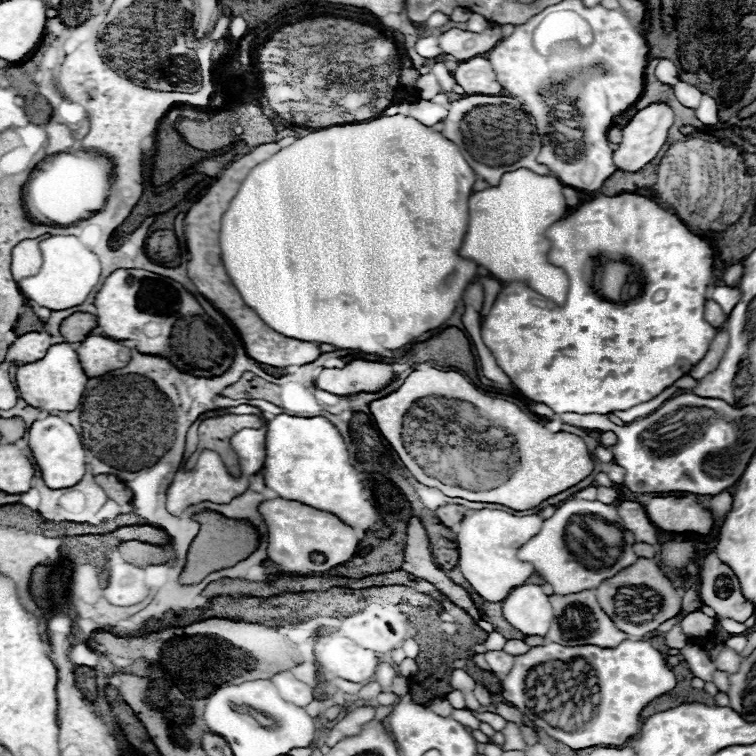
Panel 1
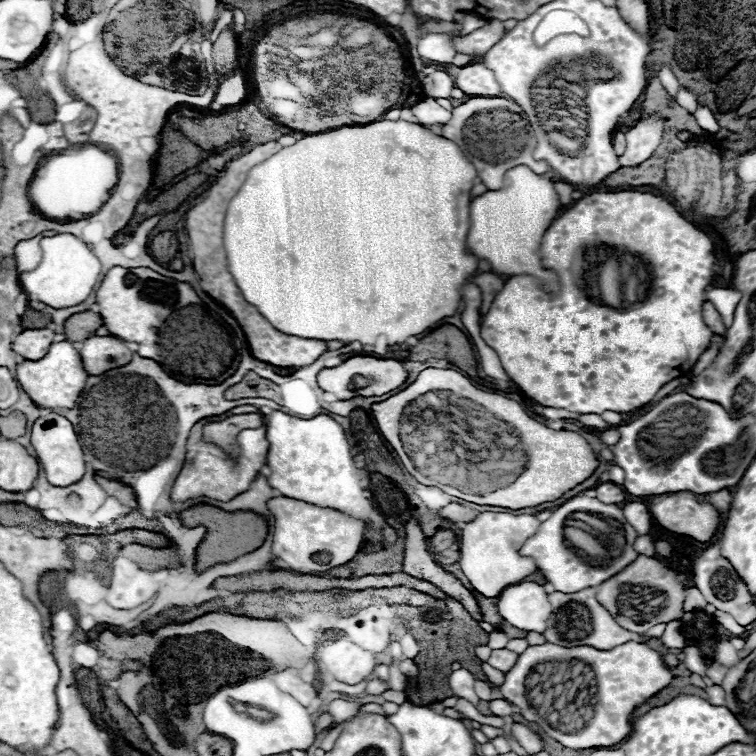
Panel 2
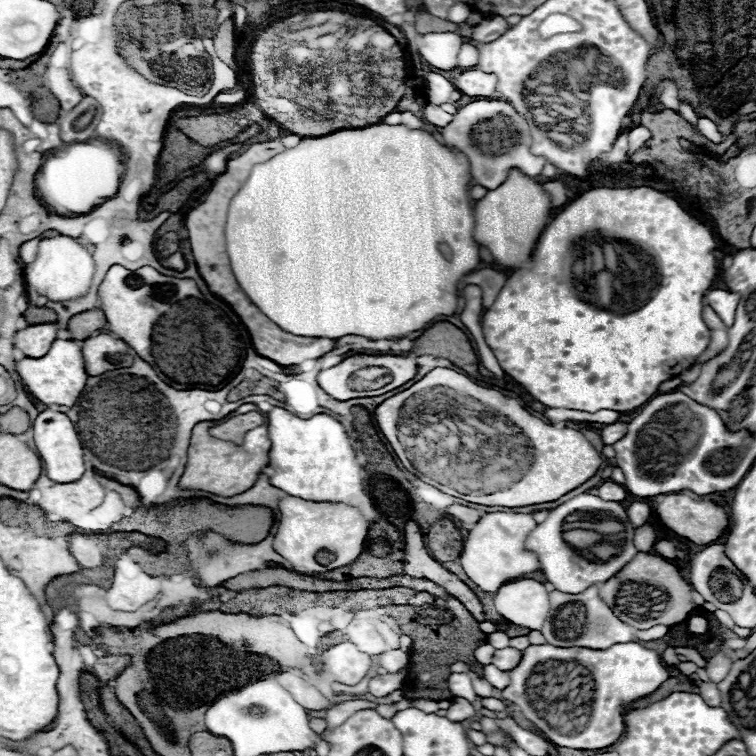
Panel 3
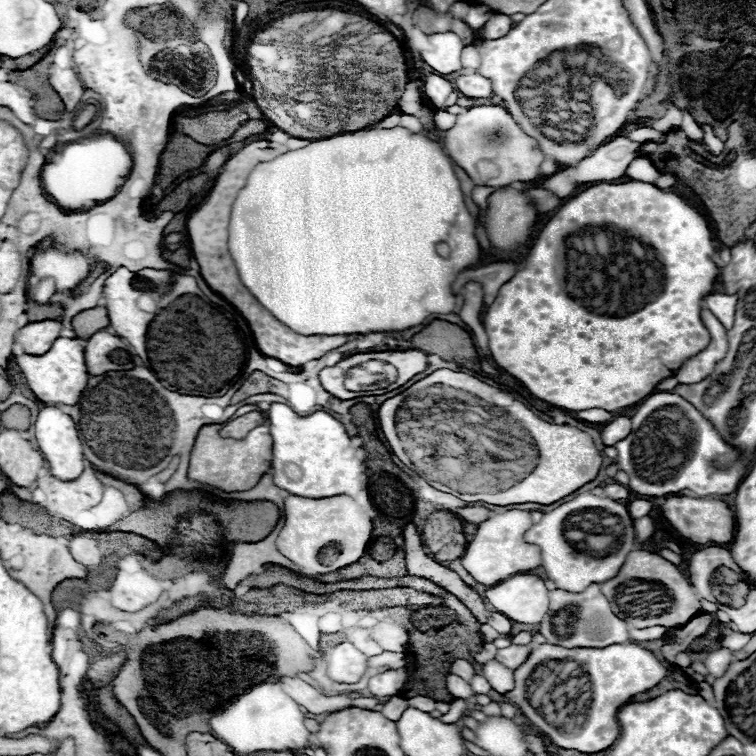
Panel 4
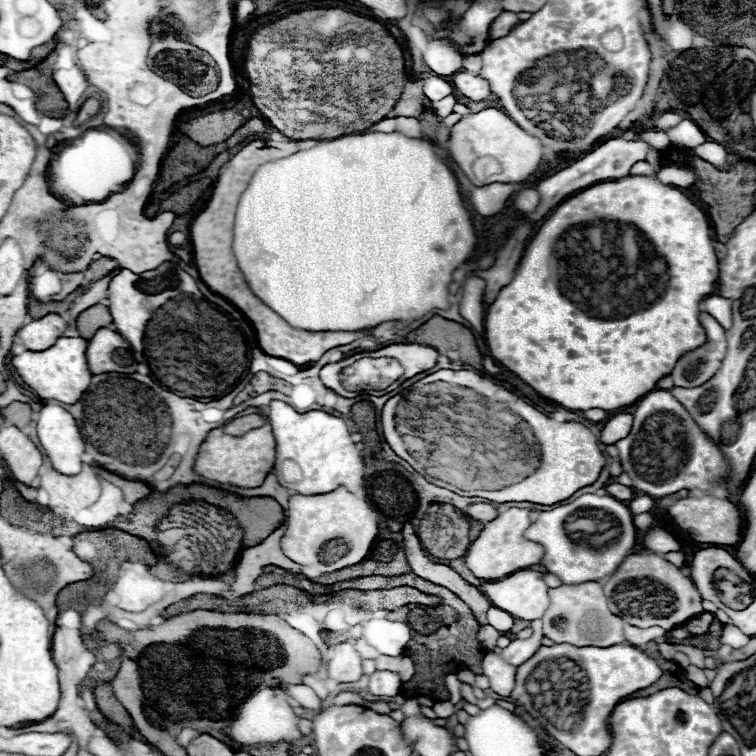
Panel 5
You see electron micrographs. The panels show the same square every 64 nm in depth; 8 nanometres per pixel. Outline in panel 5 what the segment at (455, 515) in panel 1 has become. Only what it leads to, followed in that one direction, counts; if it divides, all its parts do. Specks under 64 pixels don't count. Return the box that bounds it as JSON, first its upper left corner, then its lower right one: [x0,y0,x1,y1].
[460,502,498,522]

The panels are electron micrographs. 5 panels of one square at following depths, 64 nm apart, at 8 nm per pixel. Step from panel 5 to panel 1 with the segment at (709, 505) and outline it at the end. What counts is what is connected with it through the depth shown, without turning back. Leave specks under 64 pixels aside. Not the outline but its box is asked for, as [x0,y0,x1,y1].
[640,494,714,534]

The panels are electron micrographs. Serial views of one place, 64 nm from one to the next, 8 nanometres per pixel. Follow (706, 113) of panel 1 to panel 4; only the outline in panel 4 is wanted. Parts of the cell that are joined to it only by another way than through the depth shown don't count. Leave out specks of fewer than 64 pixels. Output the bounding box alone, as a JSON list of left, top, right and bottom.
[700,124,724,154]

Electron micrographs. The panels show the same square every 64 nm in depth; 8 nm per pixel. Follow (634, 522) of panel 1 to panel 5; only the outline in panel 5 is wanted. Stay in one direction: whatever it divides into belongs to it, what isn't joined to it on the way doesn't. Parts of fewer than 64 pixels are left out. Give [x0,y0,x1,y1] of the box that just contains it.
[628,496,654,514]

